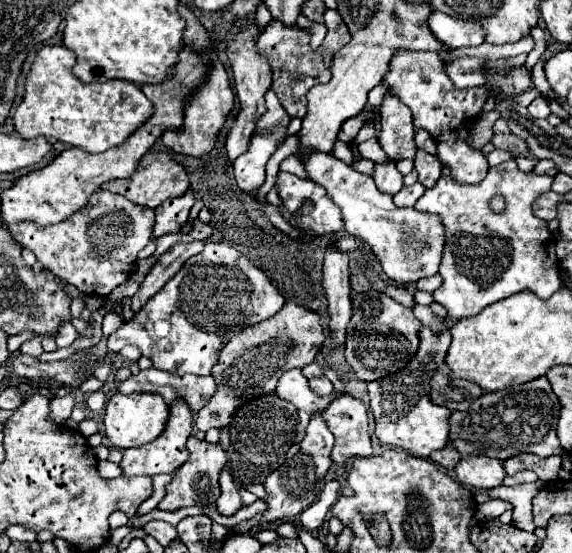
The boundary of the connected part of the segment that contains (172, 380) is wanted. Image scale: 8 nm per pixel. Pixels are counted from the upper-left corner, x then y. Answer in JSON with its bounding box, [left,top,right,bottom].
[117,367,217,413]

